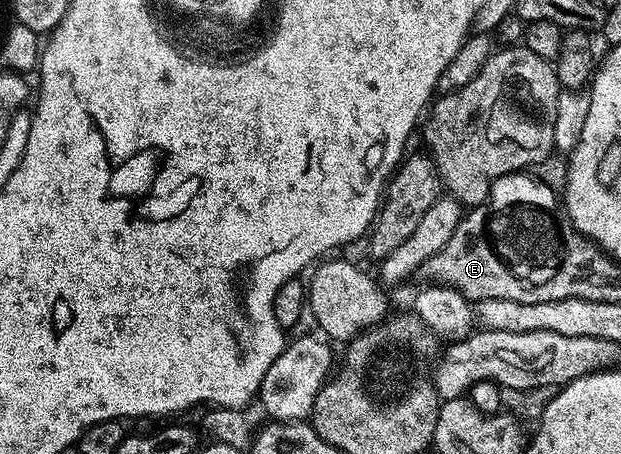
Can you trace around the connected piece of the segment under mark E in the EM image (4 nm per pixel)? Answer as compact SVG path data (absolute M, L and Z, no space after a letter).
M487 204L471 206L463 214L457 229L450 237L450 241L426 264L427 271L433 273L435 280L445 283L459 290L461 295L467 297L469 302L475 303L486 299L498 299L499 301L513 301L523 305L534 303L554 303L562 299L578 299L578 291L584 285L584 277L588 279L586 266L590 263L585 253L578 252L572 256L570 265L564 265L559 275L549 277L546 281L523 281L516 274L511 273L506 263L496 250L487 234L490 209Z

